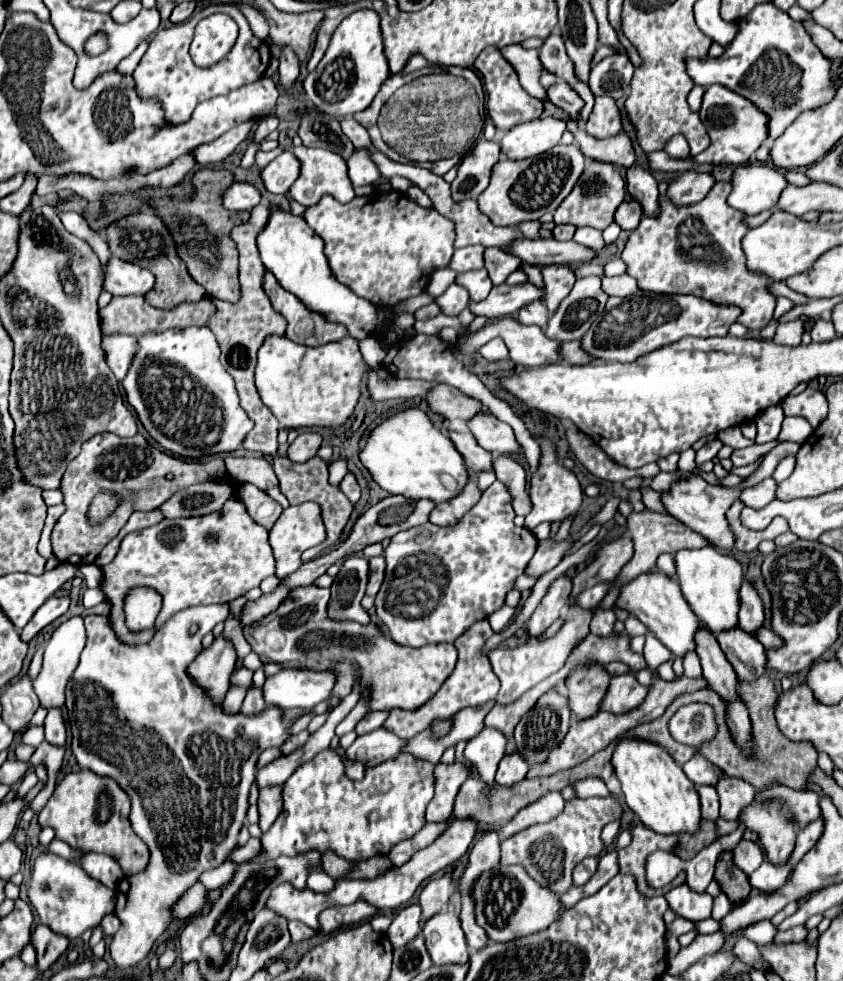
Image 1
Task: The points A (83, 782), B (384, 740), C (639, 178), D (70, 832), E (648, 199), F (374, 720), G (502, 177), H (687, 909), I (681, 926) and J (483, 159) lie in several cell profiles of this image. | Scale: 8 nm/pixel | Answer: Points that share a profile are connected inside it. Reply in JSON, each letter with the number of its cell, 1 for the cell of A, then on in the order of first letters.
{"A":1,"B":2,"C":3,"D":1,"E":3,"F":4,"G":5,"H":6,"I":7,"J":8}

